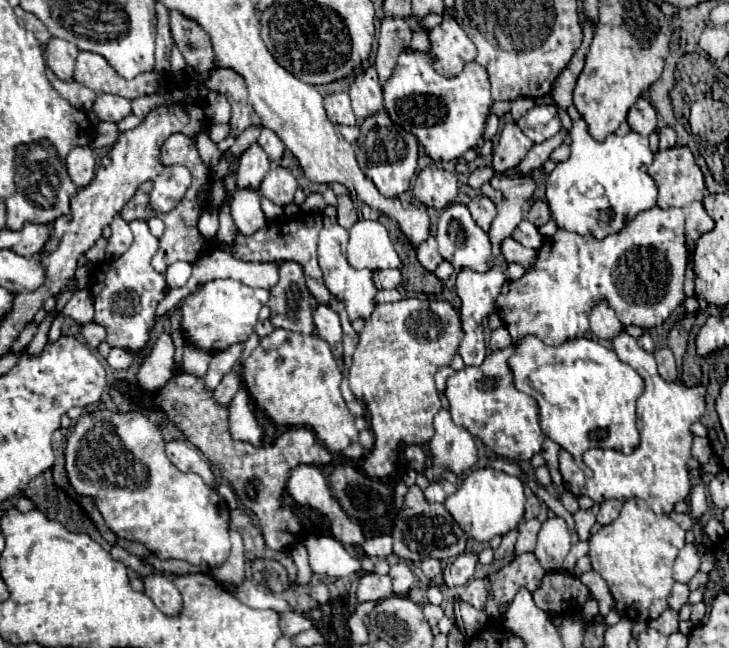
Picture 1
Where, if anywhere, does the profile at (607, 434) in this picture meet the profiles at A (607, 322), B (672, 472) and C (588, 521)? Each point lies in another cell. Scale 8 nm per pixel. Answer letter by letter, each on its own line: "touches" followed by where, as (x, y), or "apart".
A: touches (599, 339)
B: touches (635, 411)
C: apart

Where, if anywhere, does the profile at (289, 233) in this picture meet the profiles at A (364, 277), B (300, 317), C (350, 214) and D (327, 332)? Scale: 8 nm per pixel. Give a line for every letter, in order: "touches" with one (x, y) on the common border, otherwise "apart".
A: touches (322, 272)
B: touches (303, 271)
C: apart
D: touches (340, 325)

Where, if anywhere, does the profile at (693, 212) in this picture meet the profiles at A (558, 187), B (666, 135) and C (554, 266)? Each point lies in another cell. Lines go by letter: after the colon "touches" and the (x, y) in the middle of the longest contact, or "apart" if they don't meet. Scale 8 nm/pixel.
A: touches (653, 179)
B: touches (667, 148)
C: touches (684, 223)

